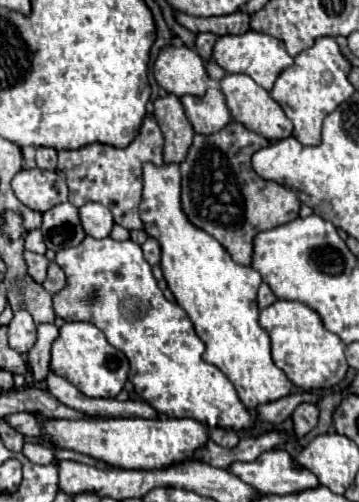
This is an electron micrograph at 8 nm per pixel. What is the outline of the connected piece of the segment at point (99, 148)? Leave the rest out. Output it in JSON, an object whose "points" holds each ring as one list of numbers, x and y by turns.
{"points":[[144,118,144,126,136,140,128,148,112,148,106,144,92,144,80,150,60,150,58,152,58,170,66,176,70,188,70,202,80,208,86,202,100,202,114,214,114,222,128,230,142,230,144,224,138,214,142,200,142,166,152,162,162,166,164,154,164,136,154,118]]}

